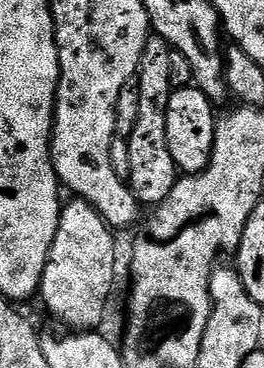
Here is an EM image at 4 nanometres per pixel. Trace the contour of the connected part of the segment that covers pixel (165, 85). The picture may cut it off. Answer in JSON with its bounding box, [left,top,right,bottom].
[127,69,179,205]

